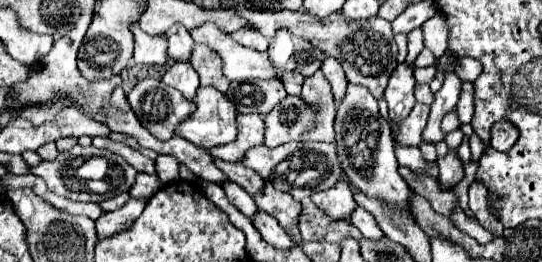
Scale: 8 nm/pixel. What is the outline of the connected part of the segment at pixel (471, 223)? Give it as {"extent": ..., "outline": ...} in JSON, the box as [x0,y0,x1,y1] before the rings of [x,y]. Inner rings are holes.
{"extent":[451,211,497,245],"outline":[[[457,211],[455,215],[451,215],[451,219],[453,219],[453,223],[457,223],[457,227],[461,229],[461,231],[465,231],[465,233],[469,233],[473,239],[477,239],[481,245],[483,243],[487,243],[487,241],[493,241],[493,239],[497,239],[493,233],[489,233],[475,217],[467,217],[463,211]]]}

